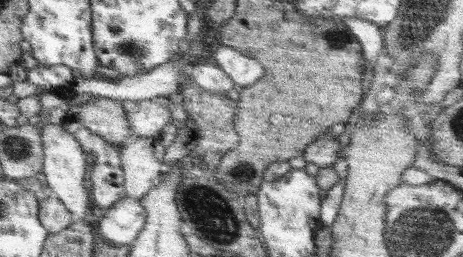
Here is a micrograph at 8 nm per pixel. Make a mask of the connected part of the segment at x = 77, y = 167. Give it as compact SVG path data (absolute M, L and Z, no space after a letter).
M47 115L38 122L44 154L41 171L46 177L46 183L48 183L52 195L66 207L75 220L83 221L86 207L88 207L88 191L84 185L84 173L86 173L84 149L82 149L80 141L65 130L64 125L45 124Z

